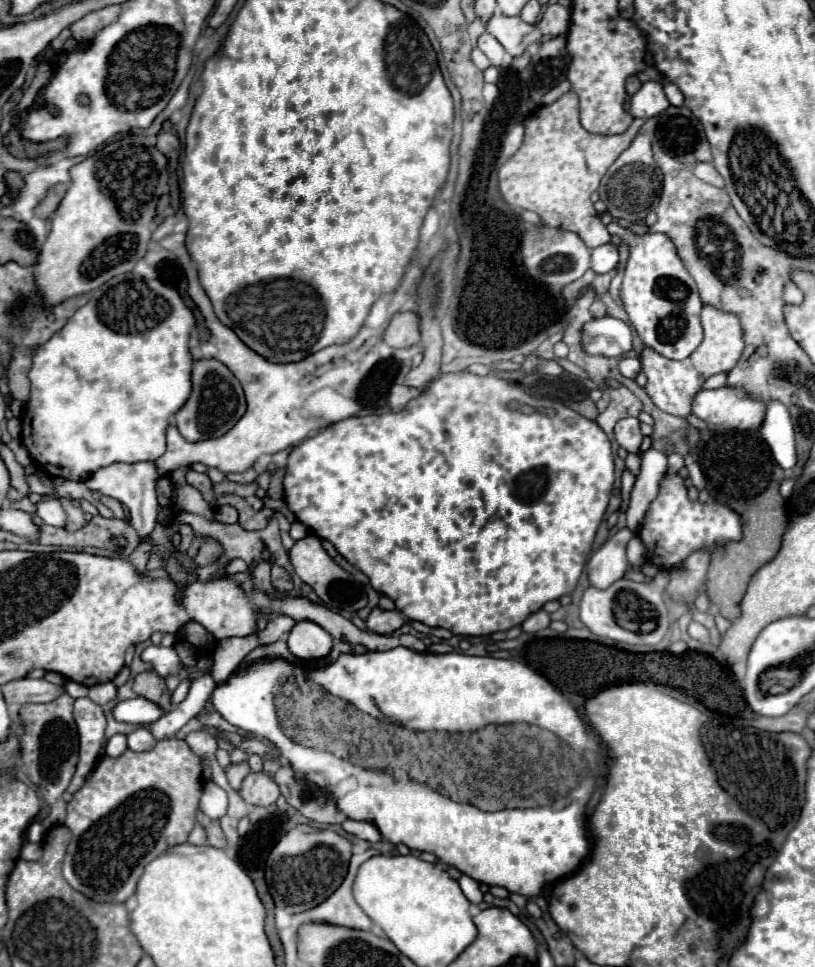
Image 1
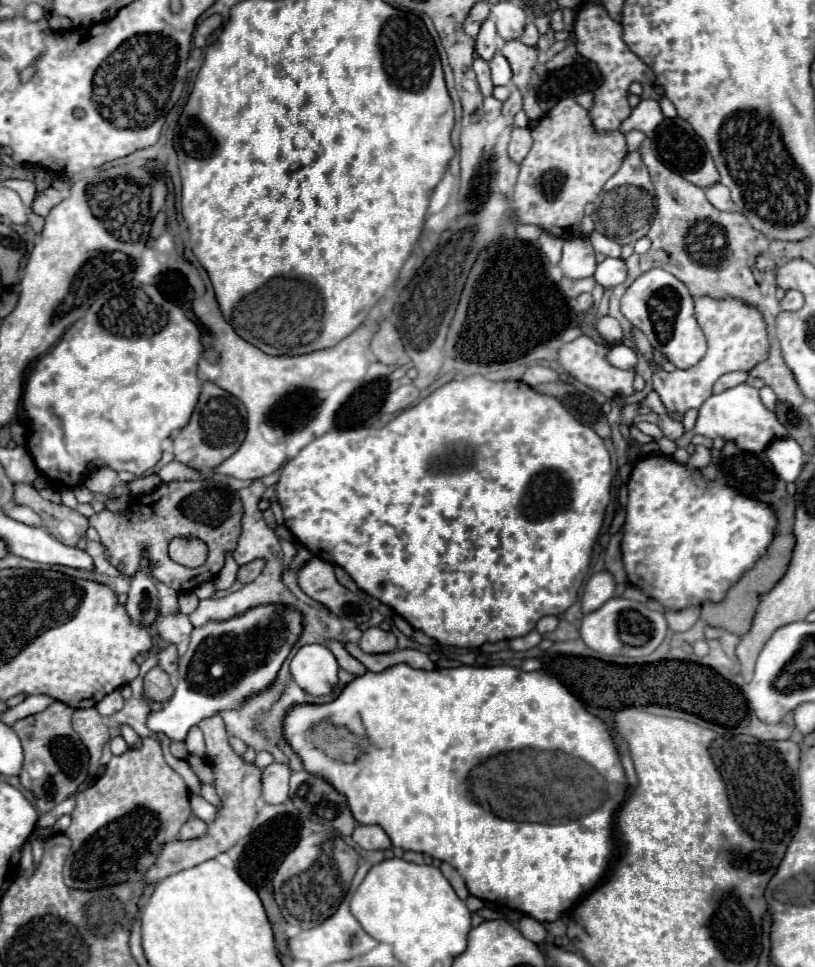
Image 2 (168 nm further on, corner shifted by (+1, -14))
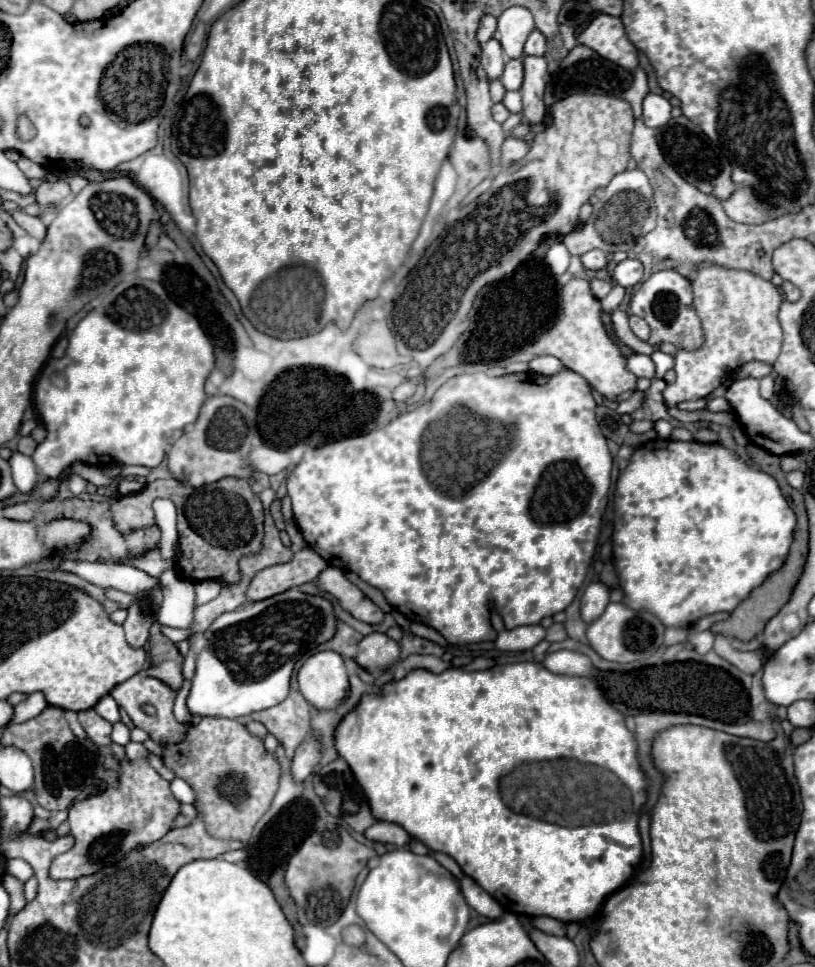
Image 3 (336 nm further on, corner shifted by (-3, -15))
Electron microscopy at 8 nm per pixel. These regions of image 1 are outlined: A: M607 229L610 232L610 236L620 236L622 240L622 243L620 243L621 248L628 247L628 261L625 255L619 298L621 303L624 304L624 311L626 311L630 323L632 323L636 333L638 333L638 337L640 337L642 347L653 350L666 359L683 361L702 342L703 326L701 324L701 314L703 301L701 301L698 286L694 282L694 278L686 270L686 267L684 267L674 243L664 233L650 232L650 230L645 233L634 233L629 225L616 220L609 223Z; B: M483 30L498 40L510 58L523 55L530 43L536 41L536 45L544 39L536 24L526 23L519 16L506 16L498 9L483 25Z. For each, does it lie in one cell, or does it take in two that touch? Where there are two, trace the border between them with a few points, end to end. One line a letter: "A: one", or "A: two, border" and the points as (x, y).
A: one
B: one

